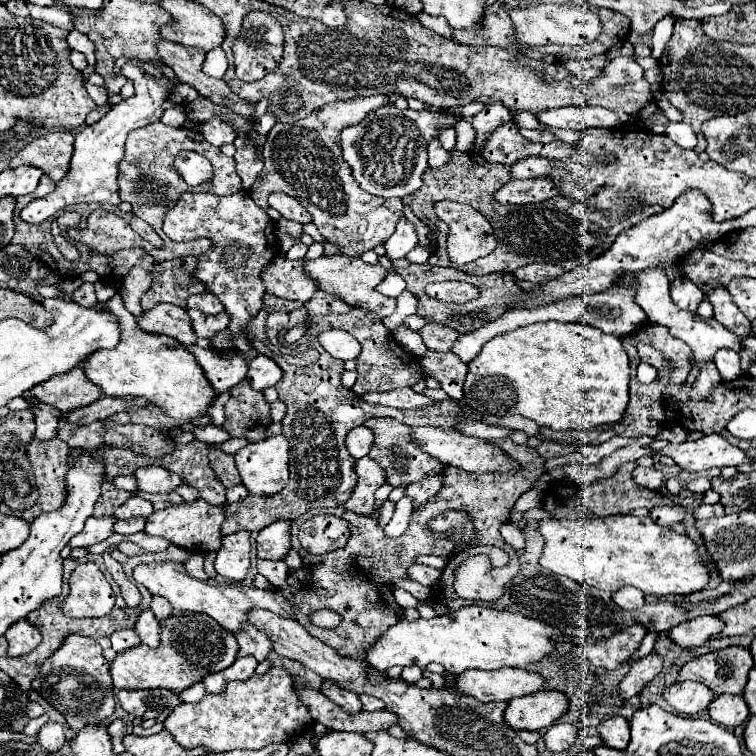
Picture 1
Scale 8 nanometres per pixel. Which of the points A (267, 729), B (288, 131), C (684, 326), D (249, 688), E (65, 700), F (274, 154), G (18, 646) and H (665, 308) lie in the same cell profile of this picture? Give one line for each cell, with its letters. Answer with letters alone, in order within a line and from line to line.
A D
B F
C H
E
G

